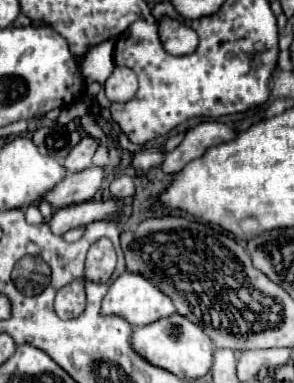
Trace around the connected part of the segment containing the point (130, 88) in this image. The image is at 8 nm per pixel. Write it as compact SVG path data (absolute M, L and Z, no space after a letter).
M114 67L112 75L104 83L104 89L110 101L120 101L120 103L130 101L138 89L136 73L128 67Z

